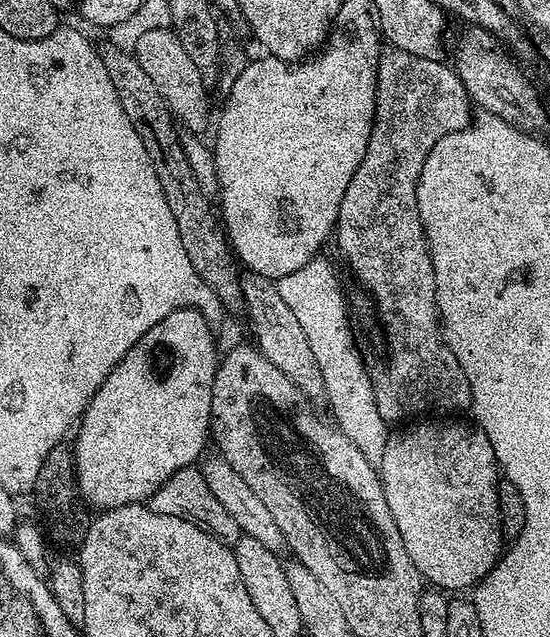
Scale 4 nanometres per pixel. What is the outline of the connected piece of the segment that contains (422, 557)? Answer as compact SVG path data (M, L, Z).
M432 417L427 421L416 421L405 431L396 431L393 435L389 434L384 440L384 456L378 464L380 480L386 493L386 505L390 505L390 513L394 513L394 525L398 525L398 533L402 533L402 545L406 545L406 553L410 553L410 561L418 569L421 580L428 579L433 588L443 589L448 593L464 593L469 589L475 588L481 579L485 579L490 573L490 569L496 565L497 559L502 555L502 532L500 529L500 514L498 513L498 468L496 466L496 447L490 445L488 432L468 423L443 423L443 418Z

